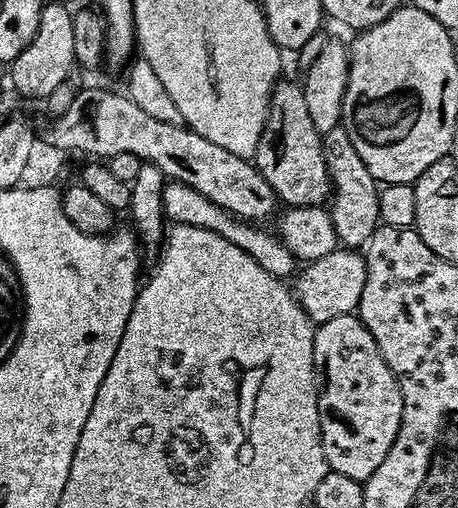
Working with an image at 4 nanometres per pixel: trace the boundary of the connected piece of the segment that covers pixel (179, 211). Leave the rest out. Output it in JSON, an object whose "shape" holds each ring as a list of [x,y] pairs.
{"shape":[[[168,180],[165,183],[162,190],[162,206],[164,207],[165,217],[172,224],[198,226],[202,230],[210,230],[214,234],[226,238],[226,242],[230,242],[234,246],[238,246],[238,250],[250,254],[250,258],[254,258],[254,262],[258,262],[258,266],[262,266],[262,270],[266,270],[270,274],[288,278],[297,271],[298,261],[296,256],[286,247],[284,241],[275,231],[267,232],[264,226],[259,223],[241,220],[240,217],[233,216],[222,206],[210,202],[210,198],[206,198],[206,194],[198,194],[198,190],[186,186],[182,182]]]}

